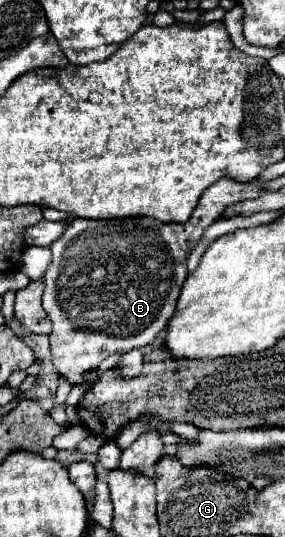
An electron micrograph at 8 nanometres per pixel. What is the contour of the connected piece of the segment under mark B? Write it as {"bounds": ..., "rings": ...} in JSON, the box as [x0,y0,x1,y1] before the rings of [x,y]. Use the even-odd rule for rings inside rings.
{"bounds":[43,178,265,384],"rings":[[[221,178],[205,190],[199,206],[183,226],[167,226],[153,216],[111,220],[75,218],[67,226],[67,232],[51,244],[53,262],[43,278],[43,308],[53,322],[49,338],[57,374],[77,384],[87,370],[97,368],[109,354],[151,344],[175,312],[181,286],[187,278],[187,256],[197,246],[205,228],[225,208],[253,200],[265,192],[257,180],[239,182]],[[85,230],[99,232],[85,236]]]}

